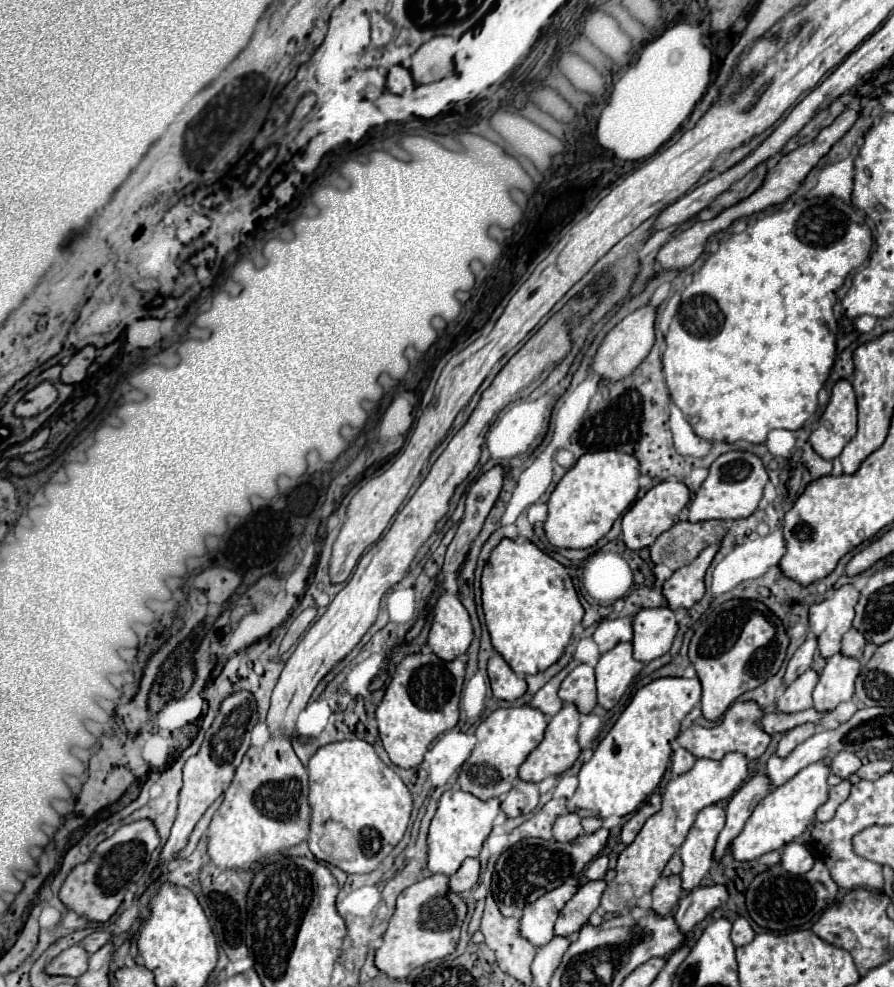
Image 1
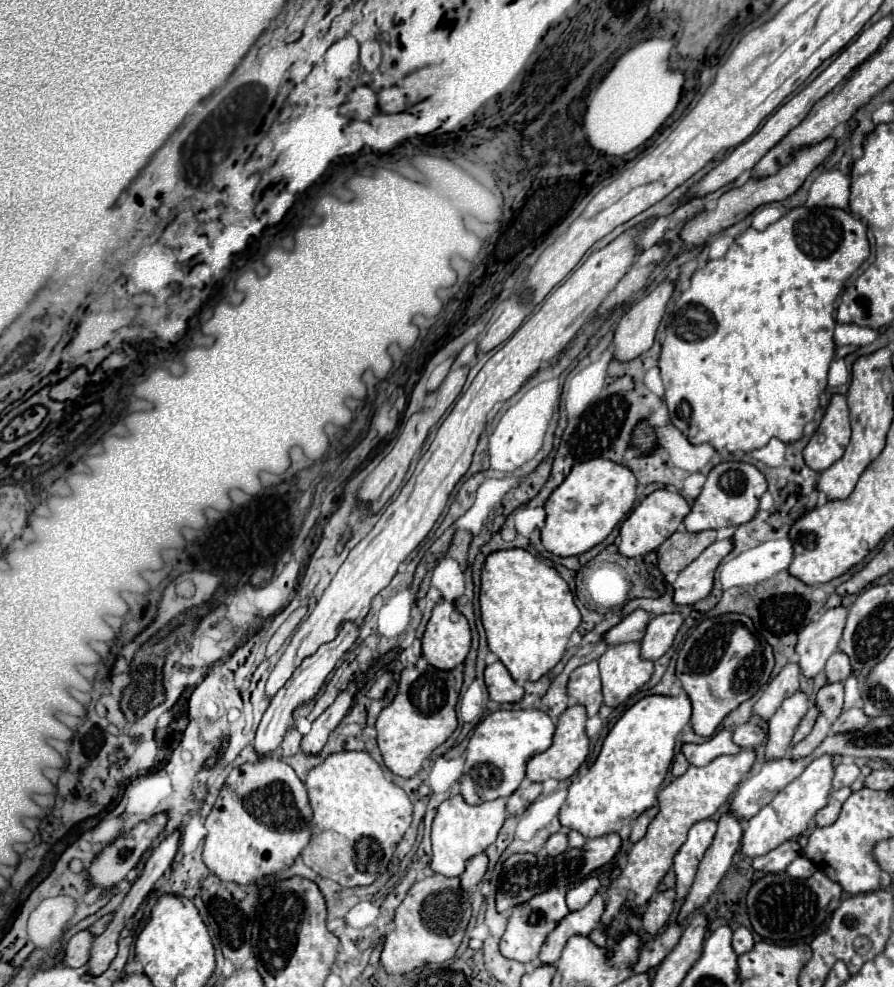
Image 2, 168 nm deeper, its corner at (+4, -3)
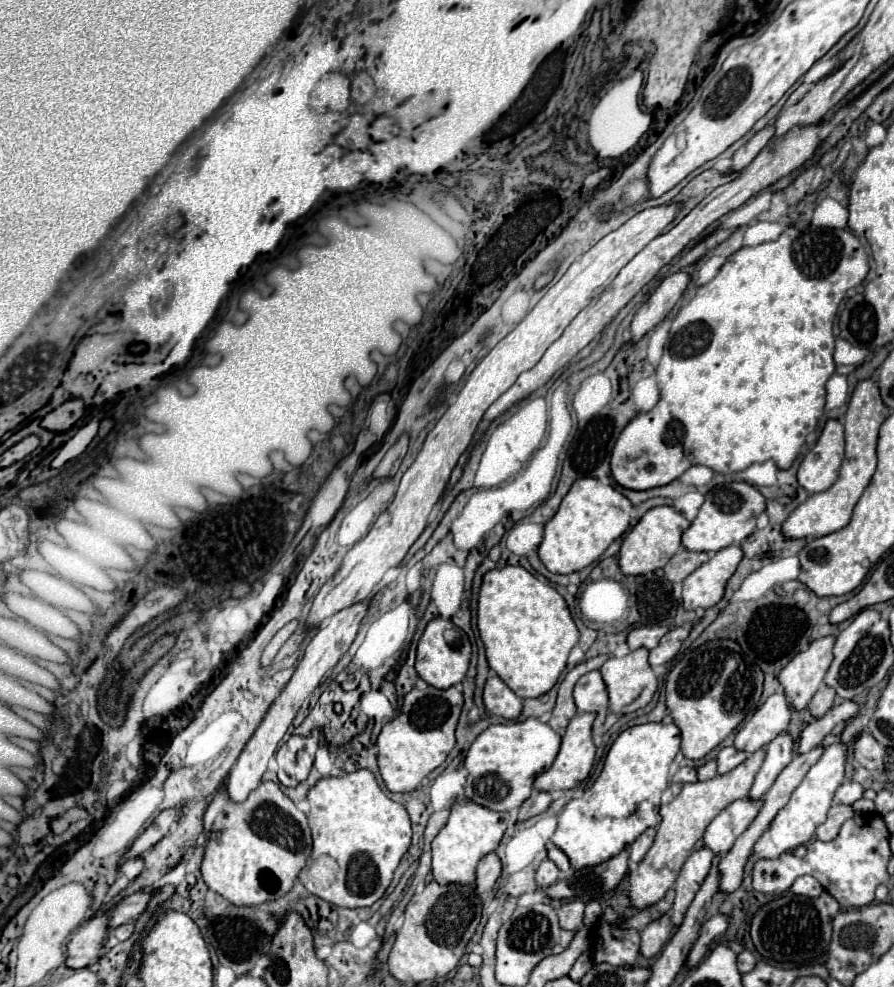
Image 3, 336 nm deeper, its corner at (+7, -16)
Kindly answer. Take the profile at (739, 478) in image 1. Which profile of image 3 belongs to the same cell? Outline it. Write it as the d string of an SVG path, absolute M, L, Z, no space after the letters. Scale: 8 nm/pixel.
M731 482L713 488L705 496L705 504L701 506L697 518L683 532L683 546L691 552L719 552L727 546L739 546L749 534L755 530L757 516L765 512L763 494L747 482Z

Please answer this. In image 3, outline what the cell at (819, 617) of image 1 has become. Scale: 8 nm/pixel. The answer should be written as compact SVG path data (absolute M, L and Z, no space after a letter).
M825 636L811 642L811 646L805 652L799 652L781 670L779 682L793 710L807 708L813 694L823 686L823 676L831 666L833 642L835 642L833 636Z

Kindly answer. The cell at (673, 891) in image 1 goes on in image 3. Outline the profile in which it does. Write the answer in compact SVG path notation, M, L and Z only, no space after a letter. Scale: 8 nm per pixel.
M667 914L653 920L641 932L641 954L645 958L655 958L663 950L663 946L669 942L671 934L673 934L673 924Z

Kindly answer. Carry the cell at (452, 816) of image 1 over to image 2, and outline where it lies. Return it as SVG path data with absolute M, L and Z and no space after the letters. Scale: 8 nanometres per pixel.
M460 795L448 797L440 807L432 823L432 861L430 867L434 873L442 873L446 877L460 877L464 871L464 863L484 853L484 849L496 841L496 835L506 819L506 801L494 799L482 805L468 805Z

